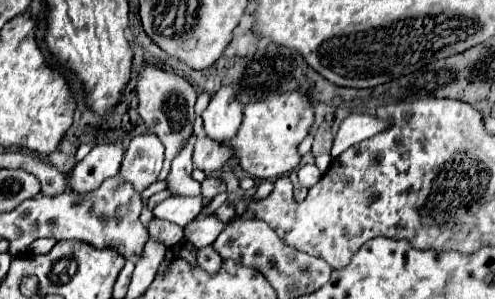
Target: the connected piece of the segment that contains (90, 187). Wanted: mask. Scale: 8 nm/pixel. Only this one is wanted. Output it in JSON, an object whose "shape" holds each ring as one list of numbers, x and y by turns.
{"shape":[[100,143,96,145,70,173,72,191,94,191,108,177,118,175,124,157,122,143]]}

